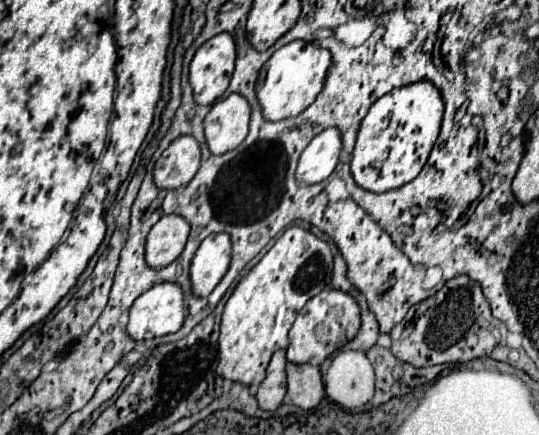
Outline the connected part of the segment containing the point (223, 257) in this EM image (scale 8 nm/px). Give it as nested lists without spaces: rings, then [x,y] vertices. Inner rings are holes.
[[[210,234],[204,238],[200,248],[196,250],[192,258],[190,278],[194,284],[196,296],[208,296],[214,286],[224,278],[228,266],[230,266],[230,254],[232,254],[232,240],[230,234]]]

